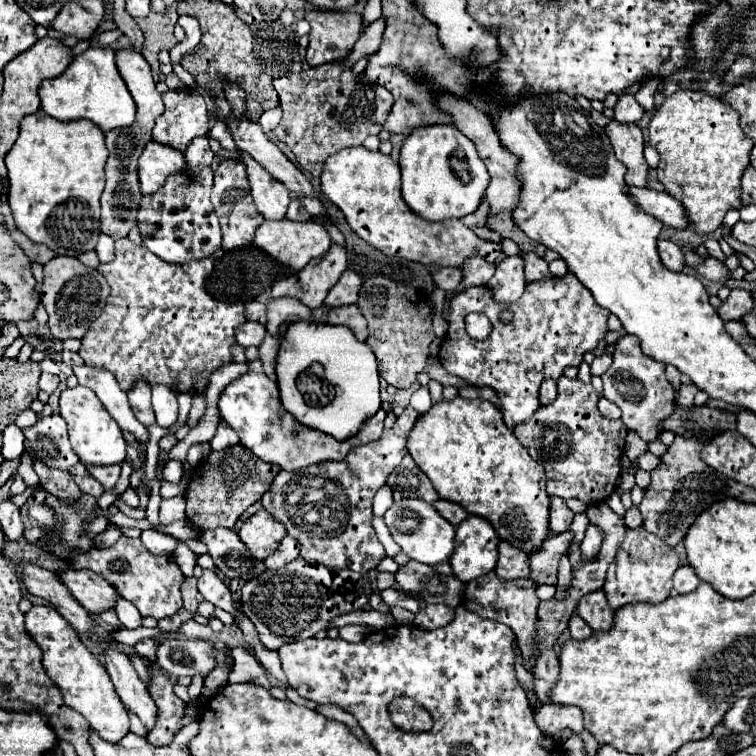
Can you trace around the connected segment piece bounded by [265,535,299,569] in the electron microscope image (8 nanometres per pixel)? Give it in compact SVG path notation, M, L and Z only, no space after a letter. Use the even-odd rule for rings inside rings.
M285 535L279 549L265 559L267 569L283 569L289 561L299 557L299 541L295 541L291 535Z

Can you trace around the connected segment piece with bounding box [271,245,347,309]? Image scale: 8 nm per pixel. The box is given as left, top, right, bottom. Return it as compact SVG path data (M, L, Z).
M331 245L329 253L313 259L305 269L277 281L273 285L273 297L295 297L303 301L309 309L323 305L329 289L339 281L341 273L347 269L345 249Z

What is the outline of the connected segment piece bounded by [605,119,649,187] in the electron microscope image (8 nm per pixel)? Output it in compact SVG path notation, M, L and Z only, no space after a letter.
M611 119L605 125L605 133L611 139L617 159L627 167L627 175L625 175L627 185L645 187L645 177L647 177L649 165L643 157L645 139L643 139L641 129L635 123L619 125L619 121Z

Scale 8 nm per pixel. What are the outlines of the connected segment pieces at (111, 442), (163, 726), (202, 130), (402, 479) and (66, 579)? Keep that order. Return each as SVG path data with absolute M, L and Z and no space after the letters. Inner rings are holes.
M77 385L75 389L65 389L59 399L59 415L63 415L63 419L67 421L71 447L79 455L81 463L85 465L123 463L123 459L127 457L127 443L123 439L123 431L119 429L117 421L107 413L107 409L103 409L101 401L91 389L81 385Z
M151 671L153 685L149 687L155 705L159 707L157 723L151 731L151 745L167 745L173 735L181 729L181 717L185 711L185 703L173 693L173 683L163 671Z
M195 89L163 93L165 111L155 121L153 139L177 151L185 151L195 137L209 133L209 113L205 97Z
M403 457L401 465L387 477L387 485L393 491L393 501L399 499L421 499L425 503L435 503L439 499L439 493L427 479L427 475L415 465L413 457Z
M63 569L55 571L59 581L67 585L71 595L89 611L99 613L105 609L113 609L115 605L115 589L97 573L89 569Z

